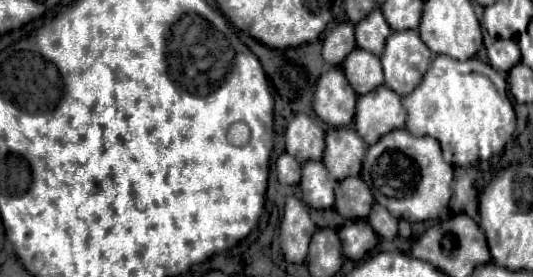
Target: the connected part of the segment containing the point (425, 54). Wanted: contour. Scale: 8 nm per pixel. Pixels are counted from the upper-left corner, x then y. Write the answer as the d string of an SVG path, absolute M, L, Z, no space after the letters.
M395 31L381 53L385 85L399 95L409 95L423 79L433 53L417 31Z

